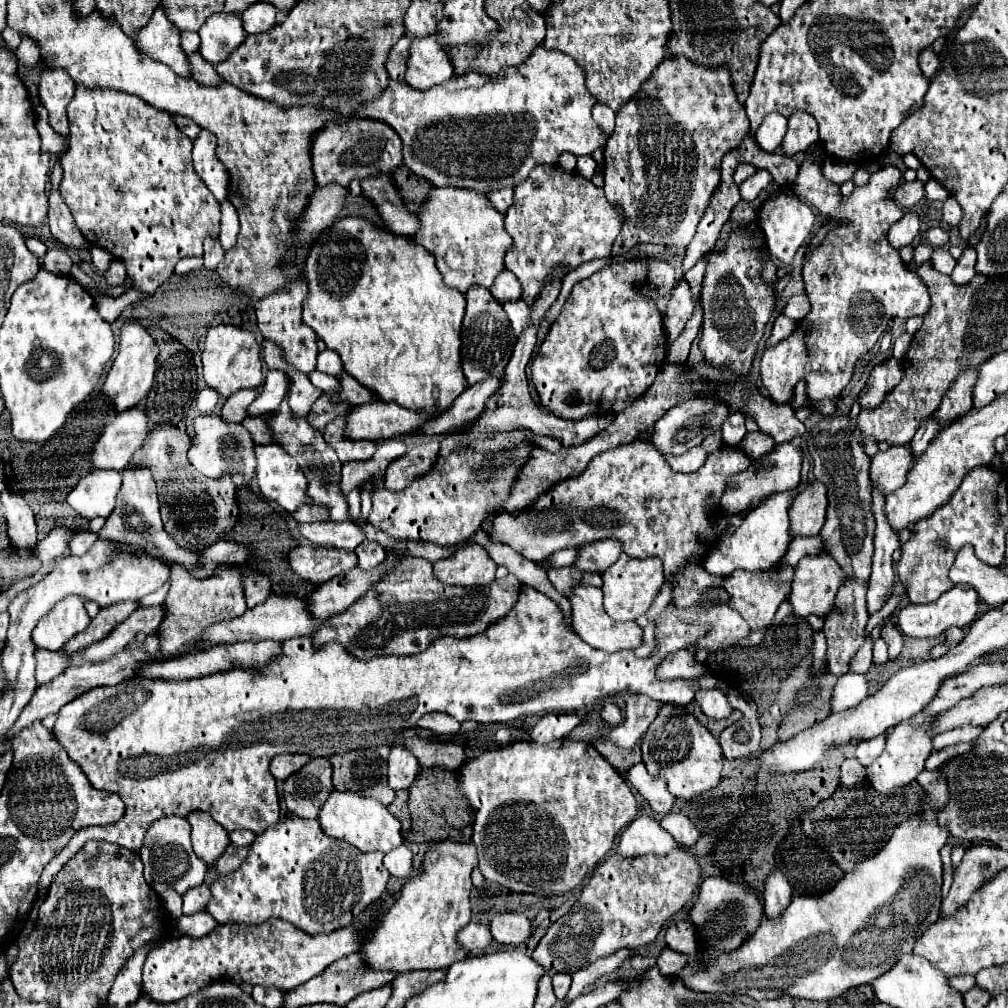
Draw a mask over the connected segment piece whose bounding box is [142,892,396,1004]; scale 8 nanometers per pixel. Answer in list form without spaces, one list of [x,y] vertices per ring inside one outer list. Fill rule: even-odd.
[[[386,892],[372,906],[368,906],[352,924],[334,930],[330,934],[308,934],[290,922],[268,920],[260,926],[218,926],[212,934],[204,938],[168,938],[164,946],[152,950],[144,962],[144,990],[156,1002],[176,1002],[200,986],[212,980],[230,978],[232,982],[250,982],[260,986],[276,986],[282,990],[292,990],[312,976],[324,972],[332,962],[350,956],[360,950],[370,934],[370,928],[380,922],[380,918],[394,906],[396,896]]]

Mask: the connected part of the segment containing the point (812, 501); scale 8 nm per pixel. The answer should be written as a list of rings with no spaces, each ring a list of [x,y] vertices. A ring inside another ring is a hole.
[[[812,482],[804,492],[800,492],[790,510],[790,536],[818,536],[826,516],[826,490],[820,482]]]

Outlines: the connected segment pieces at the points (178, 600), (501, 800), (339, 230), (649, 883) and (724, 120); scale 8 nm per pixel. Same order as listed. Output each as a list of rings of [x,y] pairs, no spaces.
[[[172,566],[170,576],[170,590],[166,600],[162,602],[164,620],[158,626],[158,640],[160,640],[160,652],[174,654],[182,652],[184,648],[194,646],[202,640],[202,634],[218,622],[226,622],[232,618],[238,618],[246,612],[244,602],[244,588],[240,582],[240,576],[236,572],[222,572],[210,578],[194,578],[192,574],[180,570],[180,566]]]
[[[568,738],[566,740],[554,740],[550,744],[514,742],[514,744],[508,744],[504,748],[488,750],[488,752],[482,752],[480,756],[476,756],[476,758],[466,760],[462,764],[458,776],[460,776],[462,794],[470,802],[470,806],[474,808],[472,842],[478,850],[480,872],[488,882],[500,884],[508,892],[534,892],[534,894],[544,894],[544,896],[560,896],[560,894],[576,888],[596,868],[596,864],[604,858],[604,854],[610,852],[610,848],[614,846],[616,836],[622,832],[622,828],[626,828],[636,818],[636,812],[638,812],[638,804],[636,804],[634,794],[630,792],[630,786],[624,782],[620,772],[614,766],[610,766],[598,754],[598,750],[590,742],[574,742],[574,740],[568,740]]]
[[[366,218],[336,220],[332,224],[332,232],[322,232],[316,238],[314,246],[310,248],[306,264],[304,264],[304,276],[308,278],[308,300],[304,300],[304,312],[302,312],[304,324],[308,324],[318,334],[318,338],[322,338],[326,342],[326,346],[330,350],[336,350],[344,362],[344,370],[350,376],[354,376],[358,382],[362,382],[366,388],[370,388],[380,400],[398,402],[400,406],[406,406],[410,410],[426,410],[432,414],[432,410],[438,410],[438,412],[448,410],[452,406],[452,402],[462,394],[466,382],[464,382],[464,376],[460,370],[460,322],[464,316],[466,300],[460,290],[448,288],[442,282],[432,254],[428,254],[422,246],[418,246],[410,236],[392,234],[388,230],[382,230],[380,226],[372,224]]]
[[[674,850],[668,856],[650,854],[638,858],[610,854],[584,886],[578,900],[582,906],[574,906],[548,928],[532,958],[550,974],[570,974],[620,948],[644,948],[658,936],[662,924],[690,902],[698,884],[700,866],[684,850]]]
[[[668,56],[664,58],[664,62],[660,62],[660,66],[654,70],[652,78],[648,82],[644,82],[644,86],[624,104],[624,108],[620,108],[616,112],[616,130],[614,134],[608,138],[606,146],[604,146],[604,194],[610,202],[616,202],[624,208],[624,216],[626,222],[622,226],[620,238],[616,238],[616,246],[612,256],[620,256],[622,248],[628,250],[636,244],[644,244],[644,242],[656,242],[656,244],[676,244],[676,240],[682,240],[682,236],[688,234],[688,244],[696,232],[698,222],[702,220],[708,204],[710,204],[710,196],[712,192],[718,188],[720,184],[720,160],[724,154],[728,154],[732,148],[740,146],[742,138],[750,132],[750,122],[746,116],[746,108],[738,102],[734,84],[732,84],[732,76],[726,64],[720,66],[706,66],[706,64],[696,64],[692,60],[688,60],[686,56]]]

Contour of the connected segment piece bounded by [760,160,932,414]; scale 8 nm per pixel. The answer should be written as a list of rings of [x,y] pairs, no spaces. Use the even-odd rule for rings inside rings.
[[[806,160],[792,184],[792,192],[824,212],[828,220],[843,223],[832,229],[820,244],[820,250],[804,262],[802,278],[812,308],[795,332],[764,352],[760,374],[763,386],[776,402],[790,400],[796,382],[806,378],[806,394],[824,414],[834,414],[834,402],[848,384],[858,356],[874,348],[886,332],[888,320],[894,316],[906,320],[928,312],[928,288],[914,272],[930,260],[932,248],[928,244],[916,246],[914,258],[907,267],[899,251],[892,250],[886,240],[888,228],[904,214],[900,206],[888,202],[888,190],[898,186],[902,176],[894,164],[874,172],[868,184],[856,186],[848,200],[840,200],[838,184],[828,182],[820,170],[822,166],[818,162]]]

